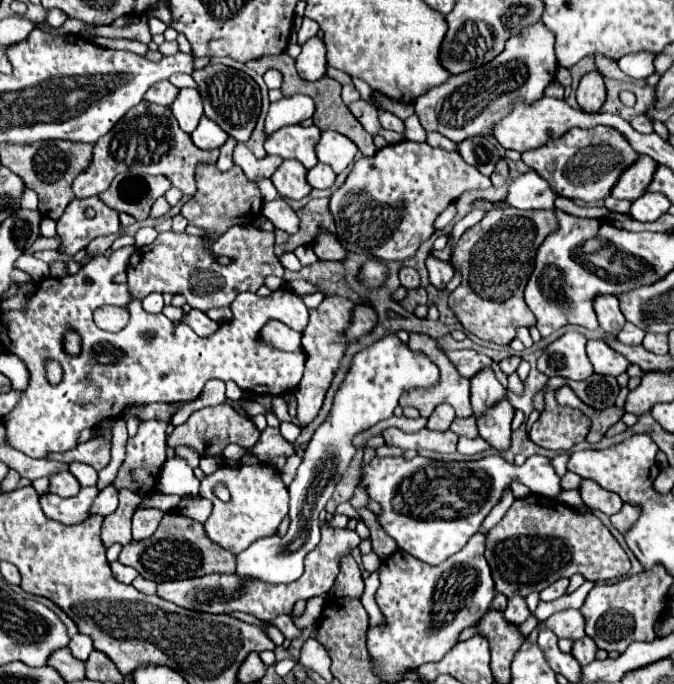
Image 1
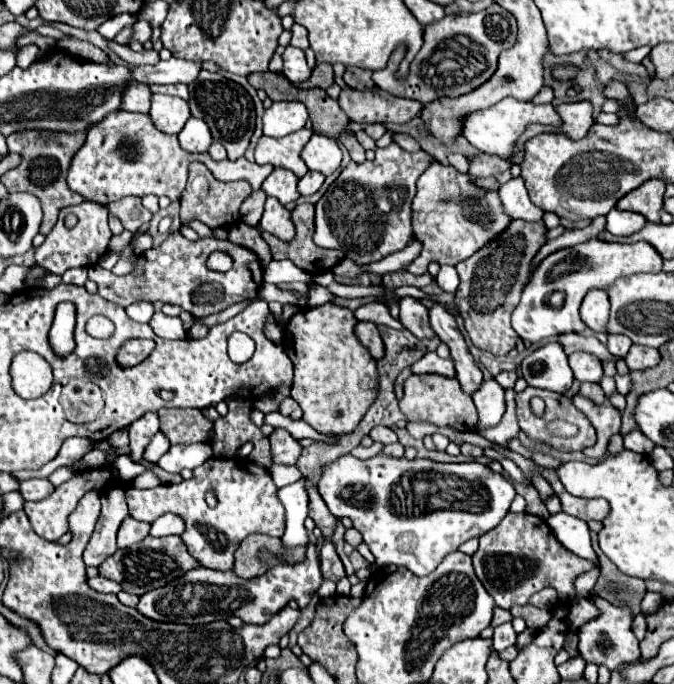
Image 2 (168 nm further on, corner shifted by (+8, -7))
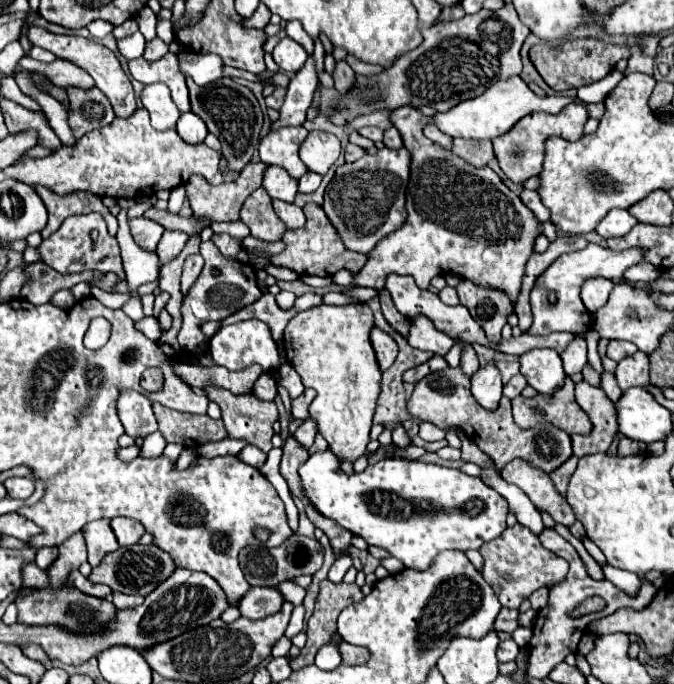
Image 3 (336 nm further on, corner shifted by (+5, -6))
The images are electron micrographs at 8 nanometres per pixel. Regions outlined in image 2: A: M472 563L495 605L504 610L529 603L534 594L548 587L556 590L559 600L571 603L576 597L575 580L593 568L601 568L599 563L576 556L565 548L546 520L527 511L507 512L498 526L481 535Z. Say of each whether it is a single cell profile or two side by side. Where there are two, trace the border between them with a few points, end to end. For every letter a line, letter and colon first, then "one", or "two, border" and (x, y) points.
A: one

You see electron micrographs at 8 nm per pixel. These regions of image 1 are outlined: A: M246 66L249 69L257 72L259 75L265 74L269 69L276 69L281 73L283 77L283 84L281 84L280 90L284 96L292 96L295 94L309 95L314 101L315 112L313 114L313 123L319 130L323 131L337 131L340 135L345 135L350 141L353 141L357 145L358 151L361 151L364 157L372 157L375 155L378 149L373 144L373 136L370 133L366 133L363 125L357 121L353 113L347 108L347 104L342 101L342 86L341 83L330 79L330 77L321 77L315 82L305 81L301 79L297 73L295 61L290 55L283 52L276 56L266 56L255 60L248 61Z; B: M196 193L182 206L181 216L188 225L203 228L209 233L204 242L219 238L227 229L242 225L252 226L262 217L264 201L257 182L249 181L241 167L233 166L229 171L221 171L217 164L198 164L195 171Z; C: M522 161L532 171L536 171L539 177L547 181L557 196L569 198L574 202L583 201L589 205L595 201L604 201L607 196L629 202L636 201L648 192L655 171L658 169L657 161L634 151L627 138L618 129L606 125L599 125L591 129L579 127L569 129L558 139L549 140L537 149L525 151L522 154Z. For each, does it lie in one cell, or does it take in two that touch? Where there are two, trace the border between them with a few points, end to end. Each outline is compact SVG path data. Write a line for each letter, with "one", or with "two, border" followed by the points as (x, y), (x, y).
A: one
B: one
C: two, border (640, 154), (617, 179), (609, 191), (610, 195)

